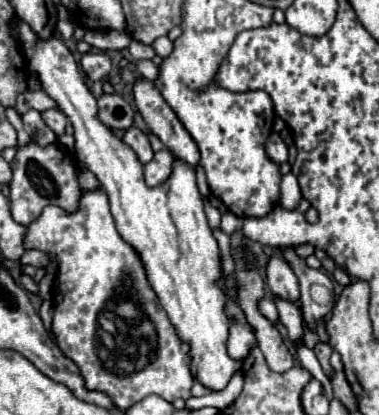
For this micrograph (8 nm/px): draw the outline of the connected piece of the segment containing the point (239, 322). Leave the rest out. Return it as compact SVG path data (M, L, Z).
M226 295L224 313L230 321L228 341L226 341L228 355L236 361L242 361L250 353L250 349L256 345L256 337L252 333L252 325L246 321L246 315L238 303L238 295L234 295L234 297Z

